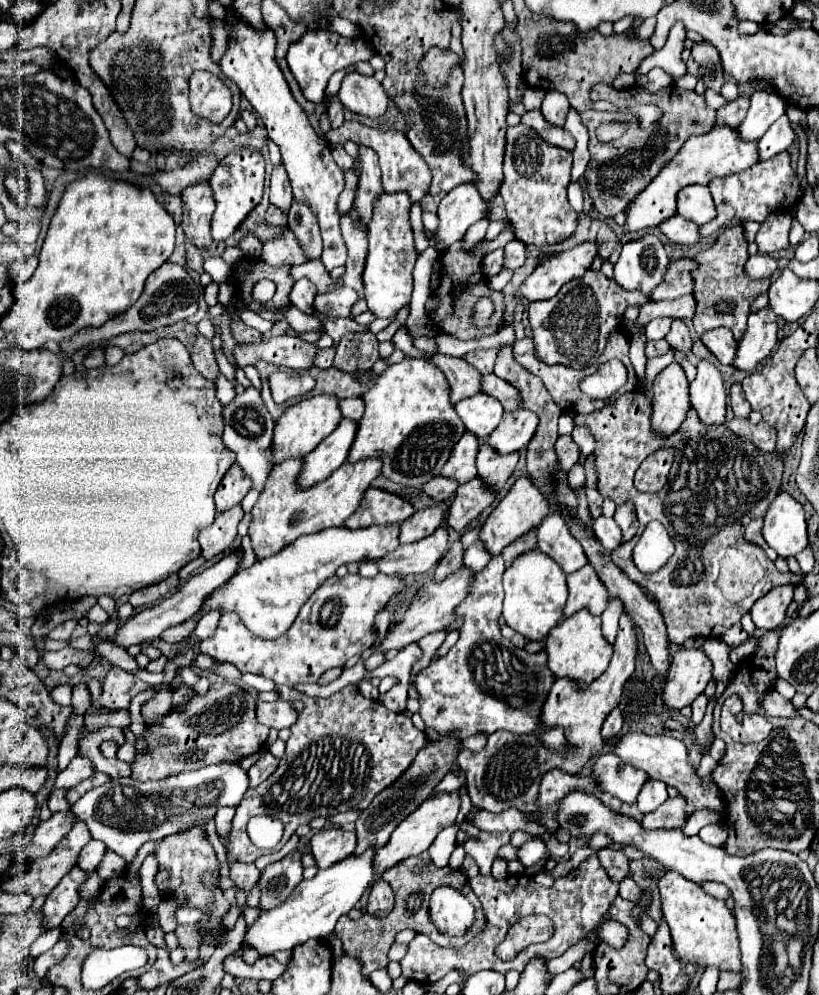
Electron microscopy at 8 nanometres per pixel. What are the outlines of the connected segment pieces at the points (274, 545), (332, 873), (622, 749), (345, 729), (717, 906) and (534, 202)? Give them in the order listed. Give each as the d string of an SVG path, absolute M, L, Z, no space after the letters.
M300 457L274 465L274 471L270 473L270 479L266 481L262 495L258 497L252 509L252 523L248 529L248 537L252 541L256 559L264 559L278 553L280 549L284 549L286 545L290 545L302 535L318 533L330 527L340 527L346 521L346 517L350 517L358 509L368 485L380 475L382 461L364 459L354 465L346 461L326 481L306 491L296 489L296 477L298 477L300 465L302 465Z
M368 849L360 857L348 857L328 869L322 869L316 873L314 879L298 883L294 887L292 895L286 899L286 903L262 911L260 917L246 929L246 935L242 939L242 947L252 947L258 951L258 955L274 955L276 951L292 951L296 945L306 943L308 939L324 939L334 931L334 925L340 915L348 913L364 895L368 885L374 885L376 875L372 867L374 849Z
M628 733L616 743L616 747L612 747L612 751L624 763L630 763L632 767L646 771L652 779L658 779L670 787L676 787L678 793L686 799L686 817L690 817L692 813L696 813L700 809L708 809L712 813L718 813L720 819L726 815L726 811L724 811L726 805L724 805L724 799L722 799L718 785L714 783L712 775L706 775L706 777L696 775L696 769L690 765L686 745L682 741L668 737L668 735L650 737L644 733Z
M346 685L340 691L332 693L328 699L318 699L318 697L298 697L298 701L304 703L304 709L300 713L298 725L292 731L290 739L286 741L286 753L280 759L280 765L270 779L266 779L262 785L256 789L248 789L240 805L236 807L236 815L230 825L228 833L228 863L240 861L240 863L254 863L260 857L260 849L248 839L246 835L246 823L254 815L274 815L284 823L284 841L286 843L294 831L300 825L310 823L314 817L332 817L342 811L364 811L374 795L378 791L384 791L410 767L410 761L414 761L414 755L426 747L428 739L422 731L418 731L412 725L412 719L404 713L394 713L388 711L380 701L366 699L360 695L358 687Z
M668 871L658 881L662 897L662 917L668 923L674 951L680 961L694 963L698 967L718 967L726 971L740 971L738 931L732 911L720 899L710 897L702 887L682 877L678 871Z
M526 125L508 127L506 133L506 155L504 155L504 187L500 187L500 195L504 195L508 223L514 229L516 239L526 245L546 247L552 243L560 243L568 239L578 225L578 213L570 207L566 199L566 187L570 183L570 167L572 167L572 153L560 147L546 143L534 129Z

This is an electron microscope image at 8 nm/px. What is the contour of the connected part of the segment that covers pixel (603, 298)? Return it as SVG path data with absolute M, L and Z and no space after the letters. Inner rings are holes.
M590 269L590 271L586 271L584 277L572 279L570 283L566 283L554 299L538 301L528 307L528 321L532 327L534 351L536 351L538 359L542 359L542 363L546 363L546 365L566 365L566 367L574 367L574 369L586 369L586 367L594 365L600 359L600 355L604 353L606 339L608 339L610 331L618 331L624 311L628 307L642 307L644 303L646 303L646 299L642 297L640 291L622 291L620 287L616 287L616 281L610 281L604 277L604 273L596 273L594 269Z

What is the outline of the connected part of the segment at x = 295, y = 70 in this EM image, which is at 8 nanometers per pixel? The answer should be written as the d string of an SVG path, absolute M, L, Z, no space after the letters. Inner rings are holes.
M306 31L306 35L298 43L290 45L286 61L288 61L288 67L294 75L294 79L298 81L304 97L312 103L322 103L324 89L326 89L326 83L332 73L336 73L348 65L354 65L358 61L370 61L372 55L376 55L376 51L374 51L374 47L370 47L370 43L366 39L346 39L334 31Z

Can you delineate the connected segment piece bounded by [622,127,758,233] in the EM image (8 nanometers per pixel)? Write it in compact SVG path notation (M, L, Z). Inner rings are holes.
M716 127L706 135L692 135L684 147L674 155L674 159L656 175L656 179L638 193L638 199L626 207L626 223L622 227L622 233L638 233L638 231L650 231L658 227L662 221L672 217L676 213L676 195L680 189L688 185L708 185L710 179L734 175L738 171L744 171L758 163L758 151L756 141L744 143L738 139L736 129L732 127Z

